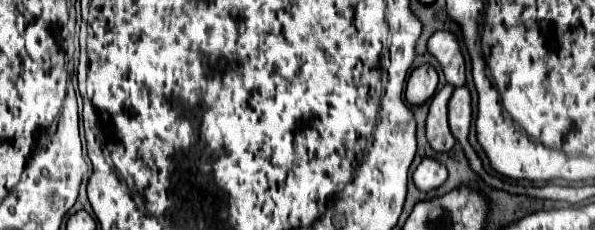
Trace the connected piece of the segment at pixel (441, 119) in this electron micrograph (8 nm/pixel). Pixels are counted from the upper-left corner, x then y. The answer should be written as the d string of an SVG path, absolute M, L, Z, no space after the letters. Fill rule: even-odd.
M445 84L431 100L429 106L429 116L427 116L427 140L429 144L437 150L437 152L445 152L451 150L455 144L455 138L449 130L449 122L447 122L447 106L449 106L449 98L453 94L453 86Z

